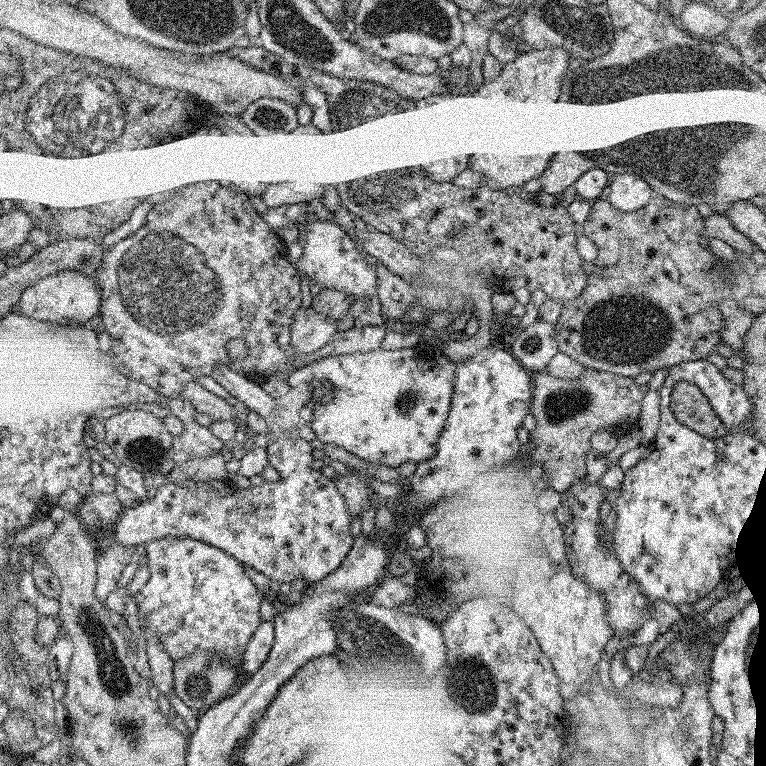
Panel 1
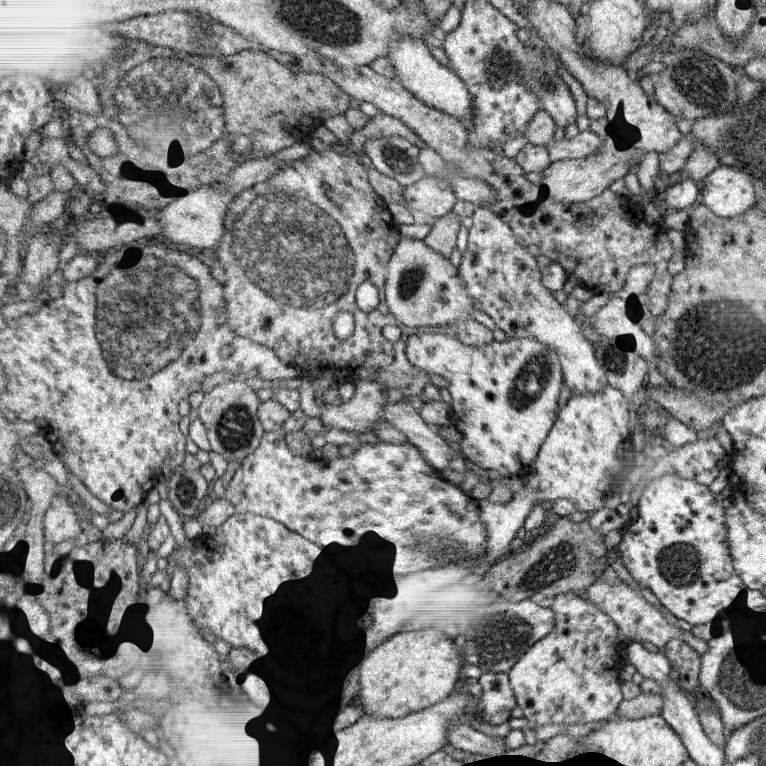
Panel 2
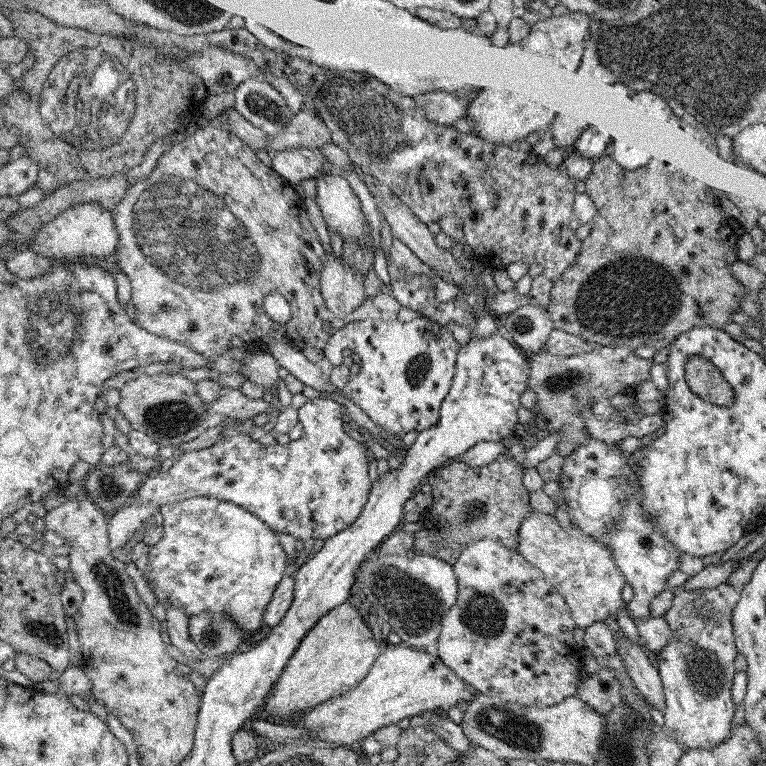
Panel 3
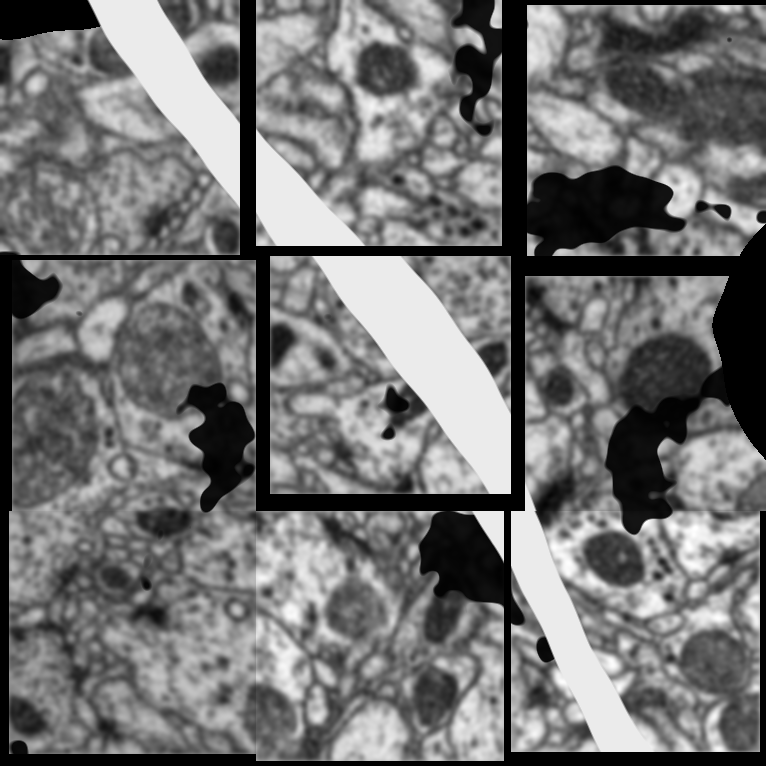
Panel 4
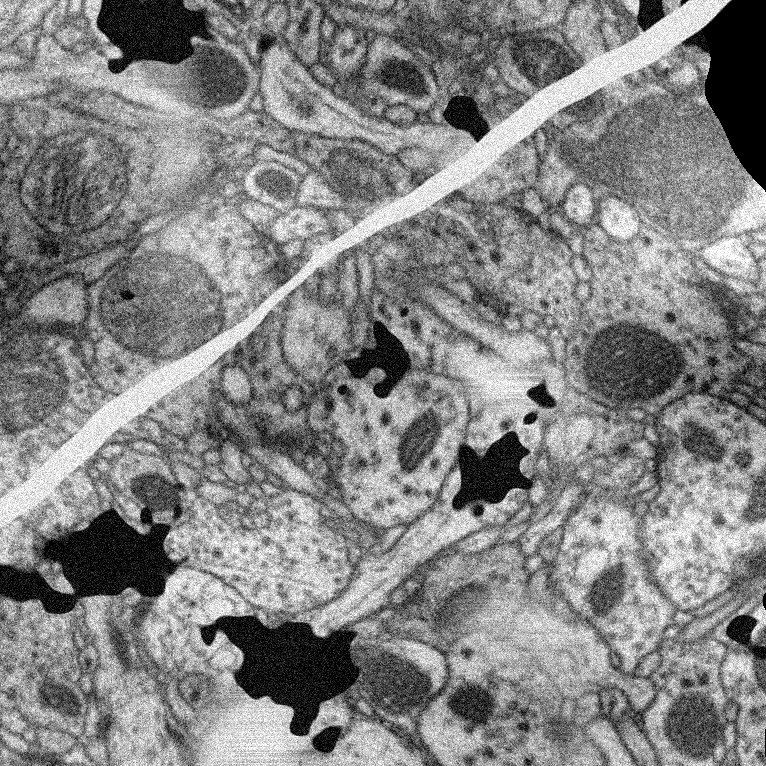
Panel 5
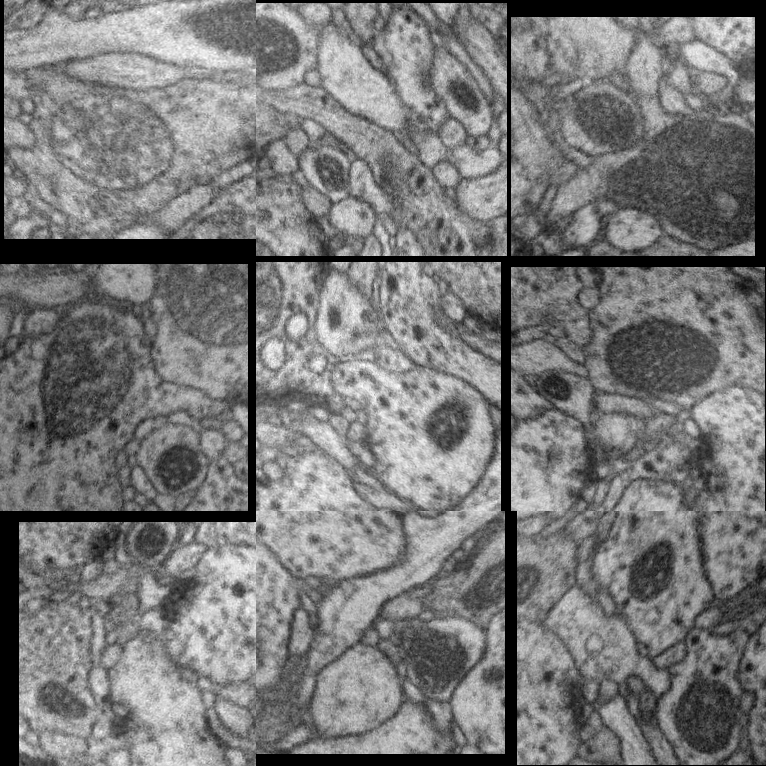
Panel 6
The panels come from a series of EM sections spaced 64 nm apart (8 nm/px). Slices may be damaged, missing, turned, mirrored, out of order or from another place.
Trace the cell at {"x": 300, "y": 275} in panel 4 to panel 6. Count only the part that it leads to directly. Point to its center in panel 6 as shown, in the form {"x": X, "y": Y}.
{"x": 364, "y": 270}

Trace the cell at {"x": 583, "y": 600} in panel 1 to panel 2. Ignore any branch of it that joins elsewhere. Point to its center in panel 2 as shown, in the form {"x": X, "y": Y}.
{"x": 641, "y": 622}

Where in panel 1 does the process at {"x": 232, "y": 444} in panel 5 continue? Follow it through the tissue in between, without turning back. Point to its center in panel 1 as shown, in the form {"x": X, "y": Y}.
{"x": 216, "y": 407}

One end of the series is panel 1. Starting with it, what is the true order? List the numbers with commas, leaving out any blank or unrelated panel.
1, 3, 5, 6, 2, 4

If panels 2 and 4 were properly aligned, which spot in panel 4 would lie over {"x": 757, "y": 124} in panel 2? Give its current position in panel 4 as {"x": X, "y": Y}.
{"x": 691, "y": 116}

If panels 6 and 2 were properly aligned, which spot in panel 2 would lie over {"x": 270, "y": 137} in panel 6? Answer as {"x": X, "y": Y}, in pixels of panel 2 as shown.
{"x": 328, "y": 111}

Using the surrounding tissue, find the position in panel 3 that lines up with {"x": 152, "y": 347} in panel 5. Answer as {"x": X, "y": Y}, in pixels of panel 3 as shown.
{"x": 198, "y": 283}

